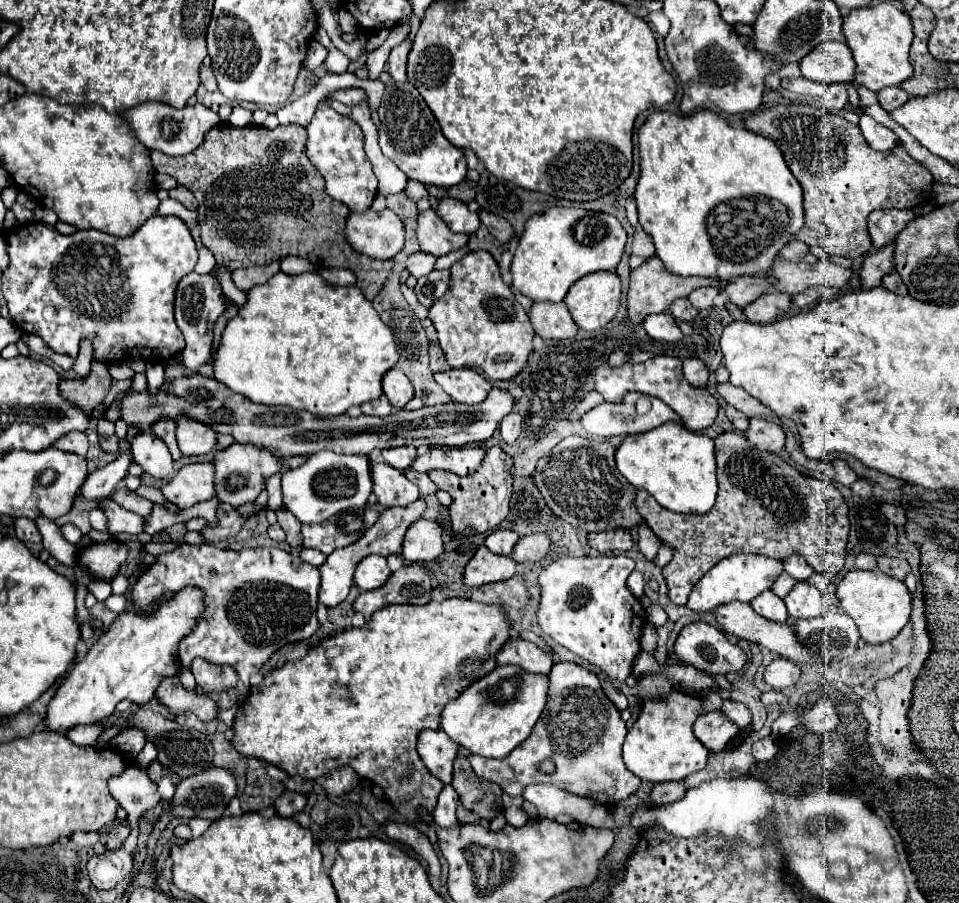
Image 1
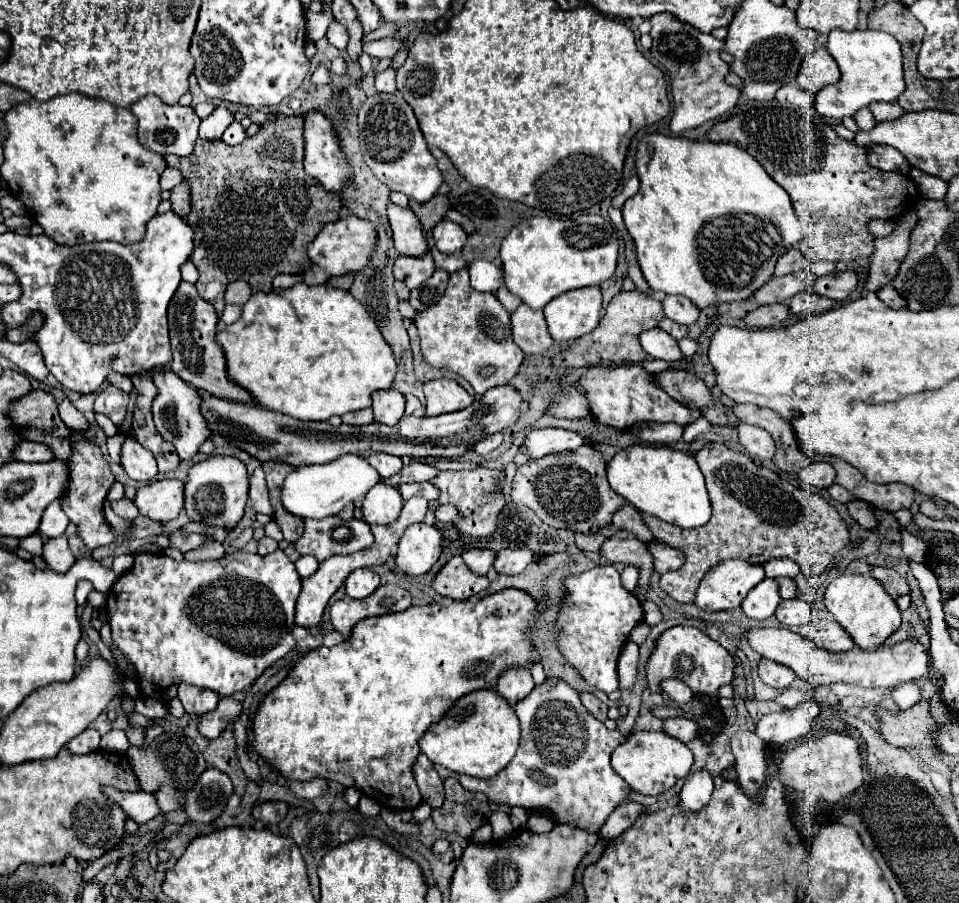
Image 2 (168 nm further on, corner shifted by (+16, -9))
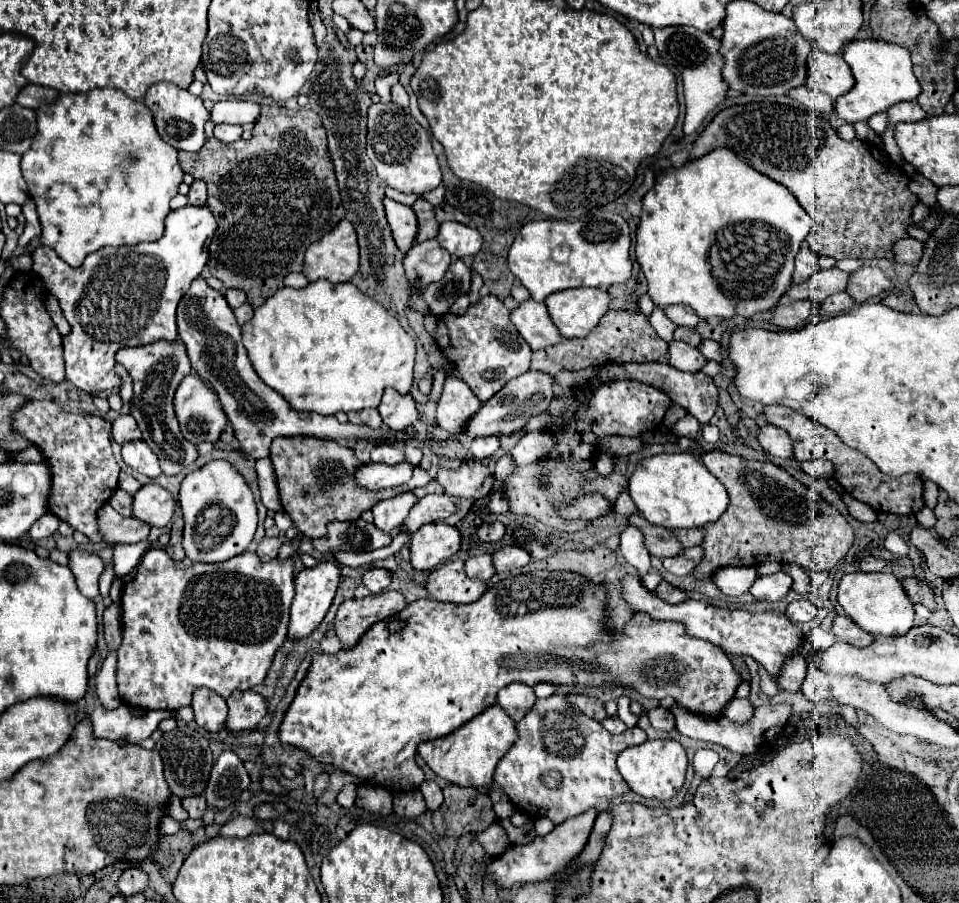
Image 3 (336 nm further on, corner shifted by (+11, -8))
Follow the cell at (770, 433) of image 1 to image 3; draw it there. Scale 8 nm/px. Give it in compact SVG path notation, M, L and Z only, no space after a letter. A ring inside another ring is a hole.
M765 425L757 433L757 441L763 447L763 451L775 459L789 459L793 455L793 445L789 435L773 425Z

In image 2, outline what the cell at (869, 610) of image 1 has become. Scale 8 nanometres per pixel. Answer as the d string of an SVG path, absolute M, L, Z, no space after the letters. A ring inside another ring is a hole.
M842 574L842 576L834 578L826 588L824 604L834 614L834 618L846 628L846 632L854 638L856 646L862 650L880 648L886 642L886 638L890 634L894 634L902 624L896 600L870 574L866 574L866 576Z

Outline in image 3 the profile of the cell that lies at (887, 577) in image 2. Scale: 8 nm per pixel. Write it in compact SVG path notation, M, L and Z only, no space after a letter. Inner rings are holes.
M905 577L905 579L901 579L901 585L903 585L907 597L909 597L913 603L921 603L921 605L925 605L927 609L933 609L933 607L935 607L933 593L931 593L931 587L927 585L927 581L921 581L921 579L917 579L917 577Z

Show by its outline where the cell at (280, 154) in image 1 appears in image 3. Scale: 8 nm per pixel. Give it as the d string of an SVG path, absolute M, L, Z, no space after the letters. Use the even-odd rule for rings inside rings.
M261 107L261 117L255 123L249 141L223 143L213 134L214 124L205 124L206 140L197 153L179 151L179 165L185 173L207 183L207 207L217 217L217 233L209 243L209 271L225 289L243 289L253 309L283 287L283 277L291 271L303 269L303 255L309 241L321 239L343 217L341 195L327 155L327 135L315 111L291 111L285 107Z

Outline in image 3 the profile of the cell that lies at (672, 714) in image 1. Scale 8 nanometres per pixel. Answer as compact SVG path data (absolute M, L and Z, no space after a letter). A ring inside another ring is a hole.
M653 739L653 741L641 743L641 745L635 745L635 747L627 747L623 753L619 753L617 767L631 791L635 791L637 795L643 795L647 799L667 801L671 797L675 797L675 793L681 789L681 785L685 781L687 753L685 753L683 745L675 739Z

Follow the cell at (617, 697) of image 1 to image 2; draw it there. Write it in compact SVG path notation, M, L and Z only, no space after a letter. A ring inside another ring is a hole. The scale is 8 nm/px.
M582 692L582 694L580 694L580 700L582 700L584 708L586 708L586 710L596 718L596 720L600 720L600 722L606 720L608 706L606 706L604 702L600 702L594 694L590 694L590 692Z

